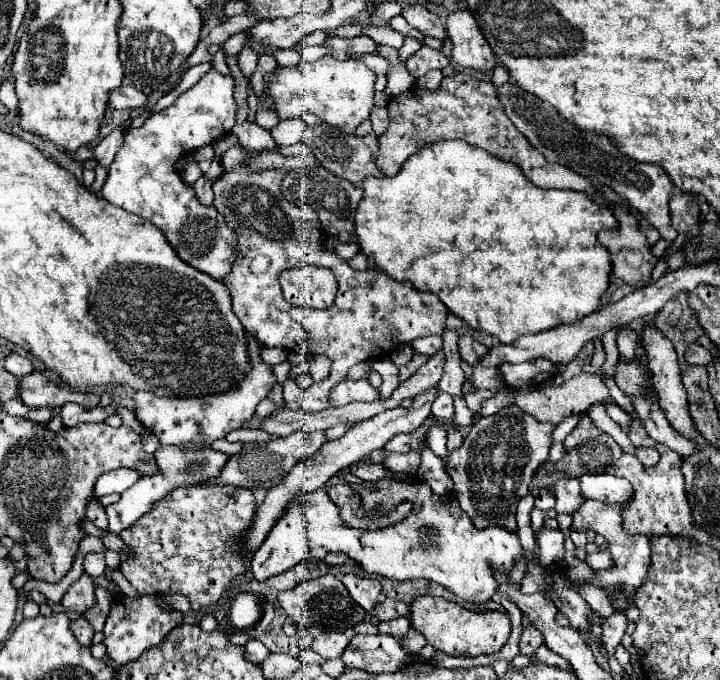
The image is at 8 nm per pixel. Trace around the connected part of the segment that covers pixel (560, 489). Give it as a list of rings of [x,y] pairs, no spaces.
[[[562,479],[554,485],[550,485],[550,489],[556,497],[556,505],[554,505],[556,513],[572,515],[578,509],[578,505],[584,501],[582,493],[580,493],[580,485],[576,479]]]

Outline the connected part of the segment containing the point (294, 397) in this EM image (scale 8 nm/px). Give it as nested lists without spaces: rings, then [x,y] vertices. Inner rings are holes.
[[[286,379],[284,383],[284,401],[286,401],[286,409],[290,411],[302,411],[302,407],[298,405],[298,397],[300,397],[300,387],[296,385],[294,379]]]

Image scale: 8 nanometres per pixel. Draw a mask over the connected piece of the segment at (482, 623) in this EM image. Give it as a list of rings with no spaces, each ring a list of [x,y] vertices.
[[[430,595],[416,597],[410,605],[410,619],[412,627],[420,631],[434,649],[444,651],[448,655],[476,657],[476,655],[498,653],[510,637],[510,619],[506,613],[500,611],[478,613],[442,597],[430,597]]]

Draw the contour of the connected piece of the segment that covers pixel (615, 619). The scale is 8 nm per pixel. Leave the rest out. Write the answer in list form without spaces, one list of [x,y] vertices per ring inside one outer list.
[[[614,613],[602,621],[600,643],[604,645],[608,655],[614,655],[616,645],[622,641],[622,635],[626,633],[626,623],[628,623],[628,617],[624,613]]]

